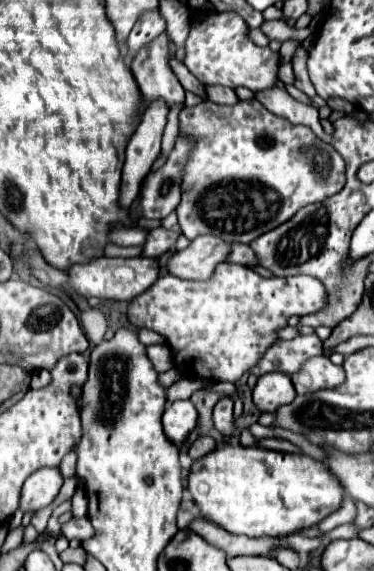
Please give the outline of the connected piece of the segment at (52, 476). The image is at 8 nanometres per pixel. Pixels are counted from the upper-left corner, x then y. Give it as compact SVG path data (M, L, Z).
M59 469L35 471L23 485L19 509L23 509L23 513L29 513L29 511L39 511L47 507L59 493L61 485L63 485L63 479Z

